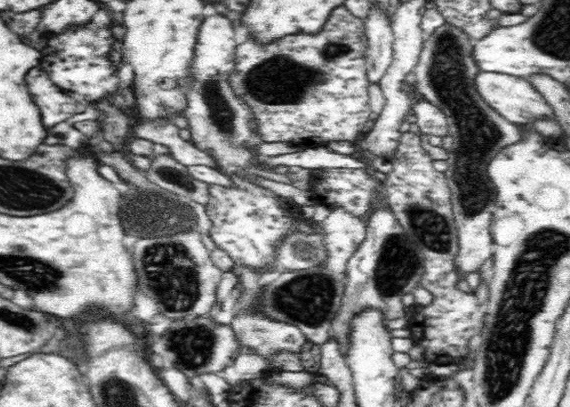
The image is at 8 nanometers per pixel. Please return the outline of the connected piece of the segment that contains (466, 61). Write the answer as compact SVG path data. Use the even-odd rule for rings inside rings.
M442 25L426 37L419 61L414 68L415 89L428 102L435 104L446 115L449 134L454 142L447 153L447 169L443 172L451 190L451 205L456 225L458 252L454 256L456 272L470 274L484 266L491 256L490 218L496 196L495 188L486 175L486 166L498 148L520 140L520 128L498 115L474 89L474 76L479 73L470 57L473 41L464 32L450 25Z

